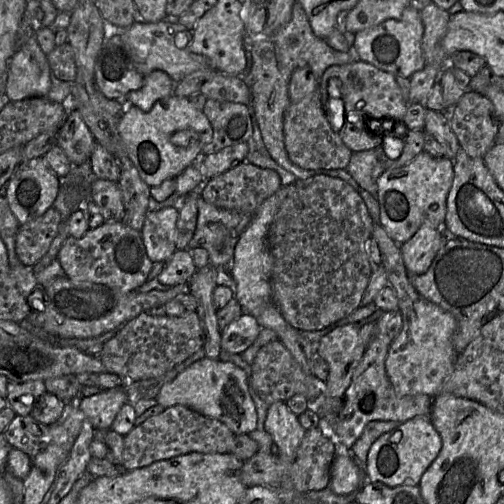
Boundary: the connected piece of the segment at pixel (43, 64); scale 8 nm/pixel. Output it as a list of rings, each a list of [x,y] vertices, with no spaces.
[[[35,35],[26,38],[10,59],[5,96],[10,102],[46,97],[51,88],[51,68]]]

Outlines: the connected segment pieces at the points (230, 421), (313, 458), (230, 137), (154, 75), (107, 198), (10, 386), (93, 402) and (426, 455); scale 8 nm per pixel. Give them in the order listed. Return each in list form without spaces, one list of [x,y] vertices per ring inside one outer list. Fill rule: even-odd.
[[[203,358],[188,366],[177,377],[162,386],[157,404],[166,408],[183,405],[199,414],[224,423],[235,435],[249,434],[257,426],[255,404],[250,396],[246,373],[230,362]]]
[[[313,428],[306,431],[293,462],[285,462],[279,455],[257,452],[244,461],[240,480],[247,488],[262,485],[277,492],[306,494],[311,491],[322,490],[330,484],[331,469],[336,454],[336,441],[326,437],[320,428]]]
[[[209,98],[202,112],[213,129],[213,138],[203,147],[202,154],[215,153],[241,142],[248,143],[252,137],[253,126],[248,105]]]
[[[153,70],[144,75],[142,87],[130,91],[126,100],[148,112],[155,102],[171,94],[174,94],[174,80],[162,70]]]
[[[95,178],[91,184],[91,201],[101,209],[106,223],[122,220],[124,204],[118,182]]]
[[[33,380],[25,383],[7,383],[7,406],[10,407],[16,415],[28,416],[31,414],[35,399],[46,392],[44,381]]]
[[[115,387],[78,399],[77,407],[90,420],[96,431],[105,431],[110,429],[117,413],[126,403],[128,397],[124,387]]]
[[[417,416],[401,423],[390,432],[381,435],[370,447],[365,465],[367,482],[380,482],[389,487],[419,486],[423,474],[438,457],[442,449],[442,439],[427,416]]]

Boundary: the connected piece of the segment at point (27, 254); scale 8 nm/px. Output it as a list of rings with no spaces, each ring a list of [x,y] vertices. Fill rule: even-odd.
[[[51,207],[40,217],[19,226],[15,251],[20,263],[32,268],[48,252],[60,231],[62,215]]]

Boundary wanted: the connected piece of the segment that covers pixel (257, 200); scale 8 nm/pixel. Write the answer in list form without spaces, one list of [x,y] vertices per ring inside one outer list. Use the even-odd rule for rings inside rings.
[[[242,161],[226,172],[204,180],[198,189],[198,193],[207,202],[217,207],[239,210],[254,215],[261,204],[281,186],[281,178],[275,170],[262,168],[253,163]]]

